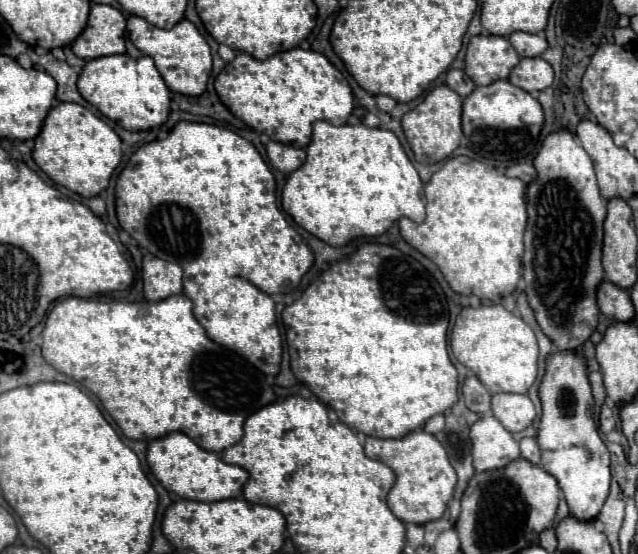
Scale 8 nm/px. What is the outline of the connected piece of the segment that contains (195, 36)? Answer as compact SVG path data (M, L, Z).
M130 16L126 22L126 54L130 58L150 56L166 86L174 92L180 92L184 96L200 96L206 90L206 82L212 70L210 46L198 28L188 20L180 20L170 30L162 30L148 24L144 18Z

